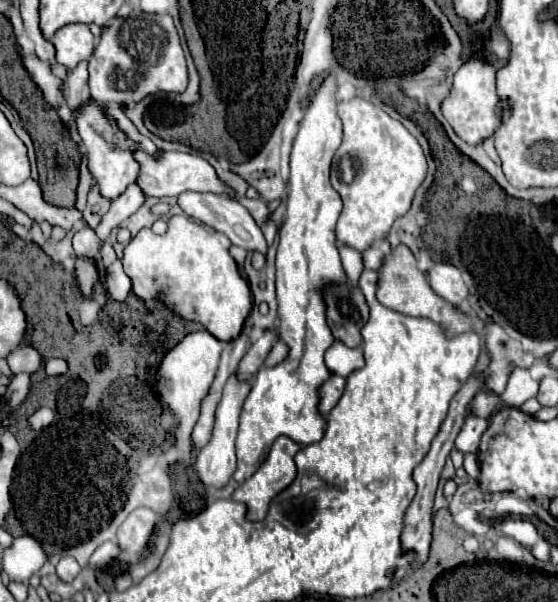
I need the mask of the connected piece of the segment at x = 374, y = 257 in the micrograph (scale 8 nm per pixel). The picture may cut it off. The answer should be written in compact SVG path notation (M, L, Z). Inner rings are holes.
M368 247L368 251L362 251L362 259L364 259L364 267L378 271L378 267L384 259L384 251L378 247Z

